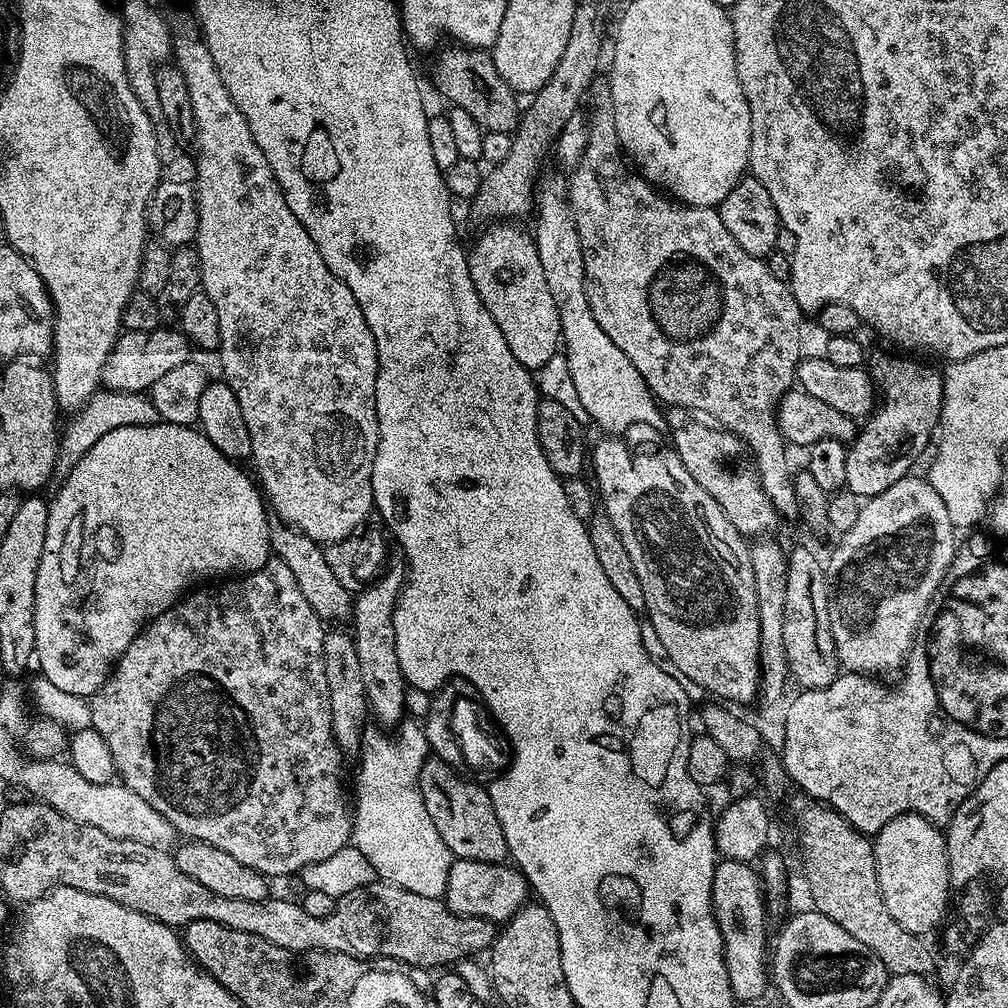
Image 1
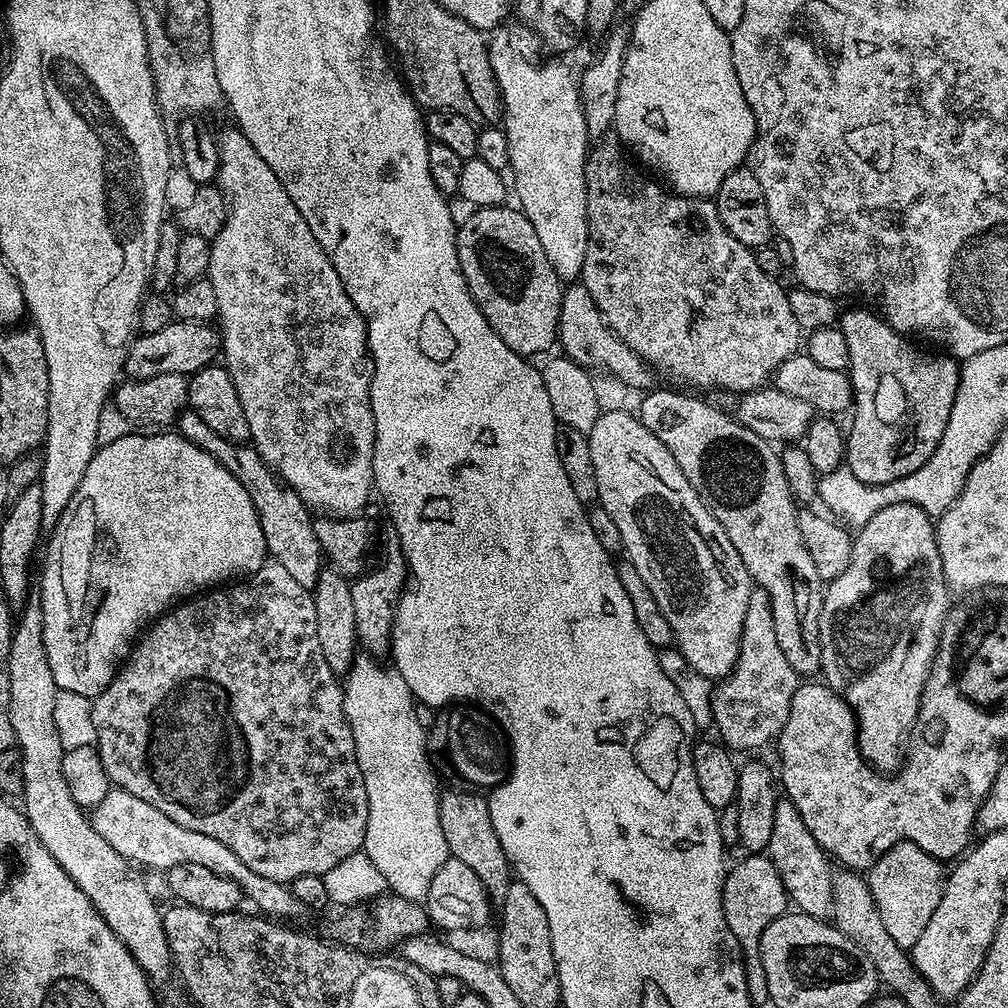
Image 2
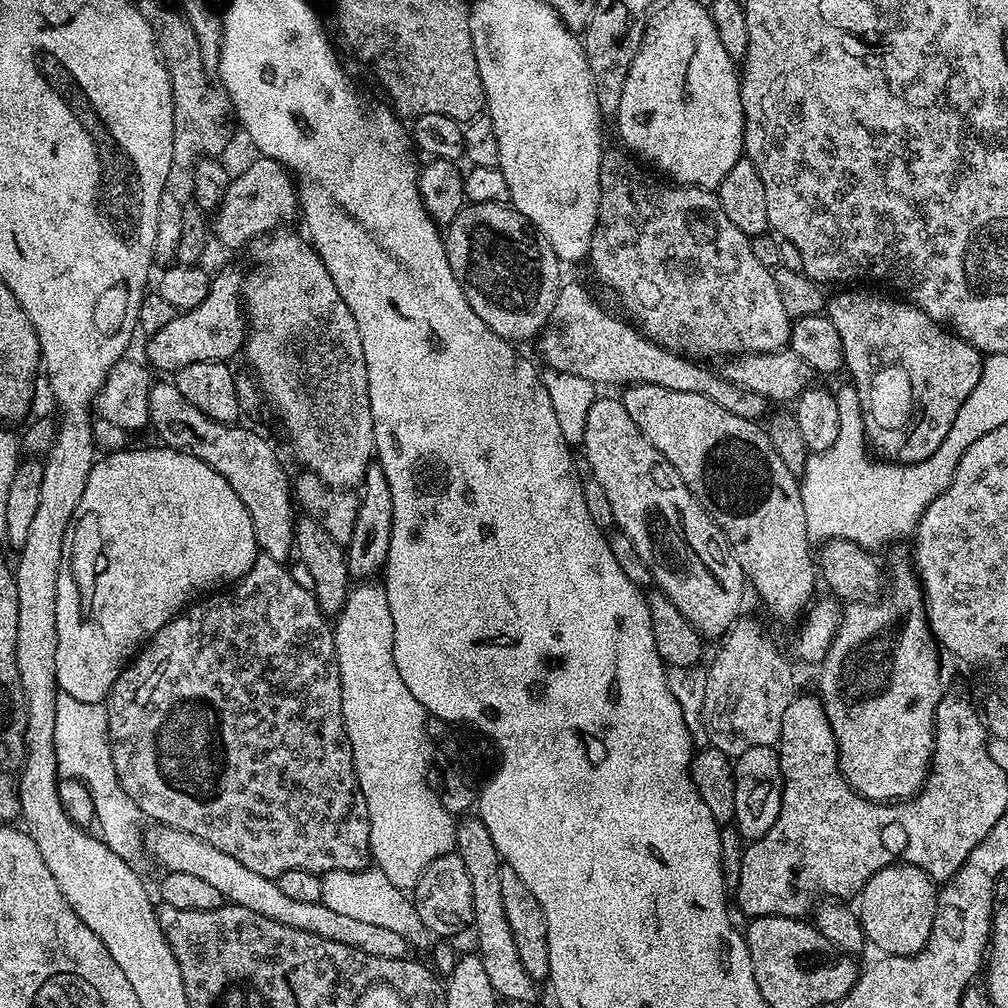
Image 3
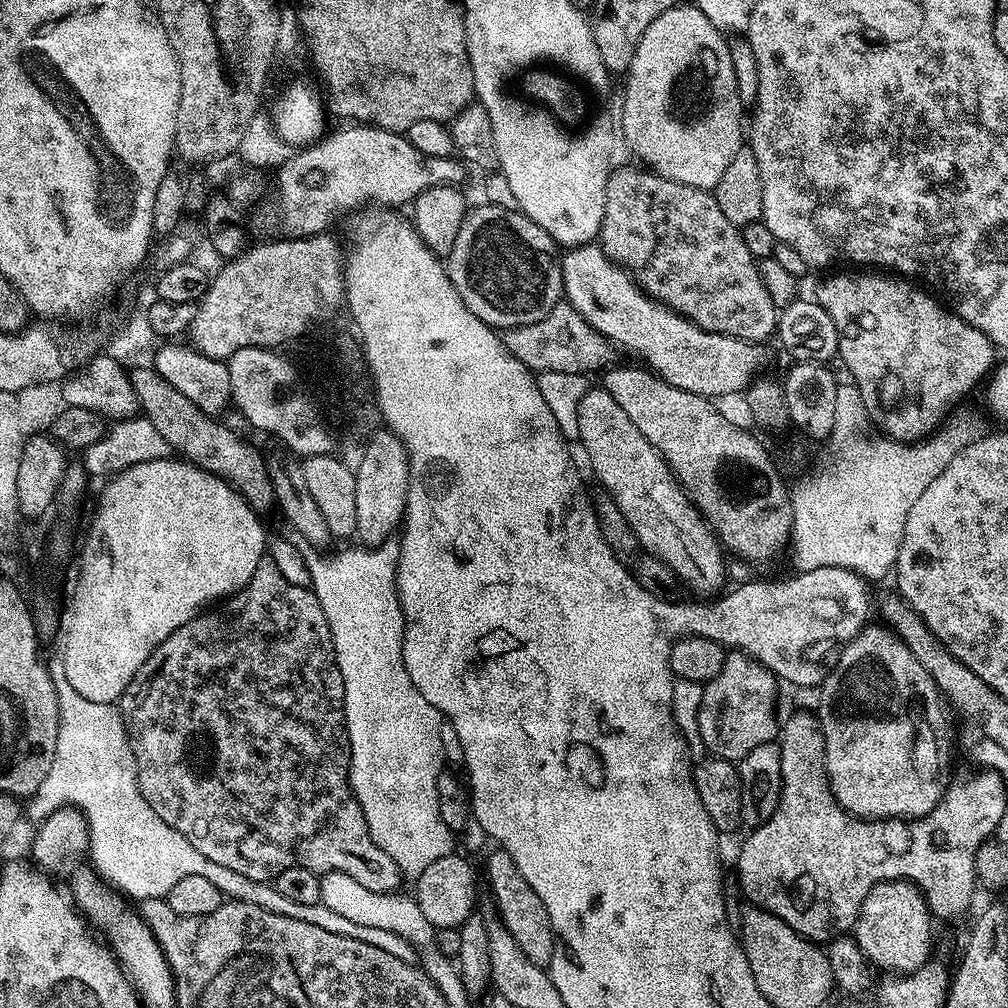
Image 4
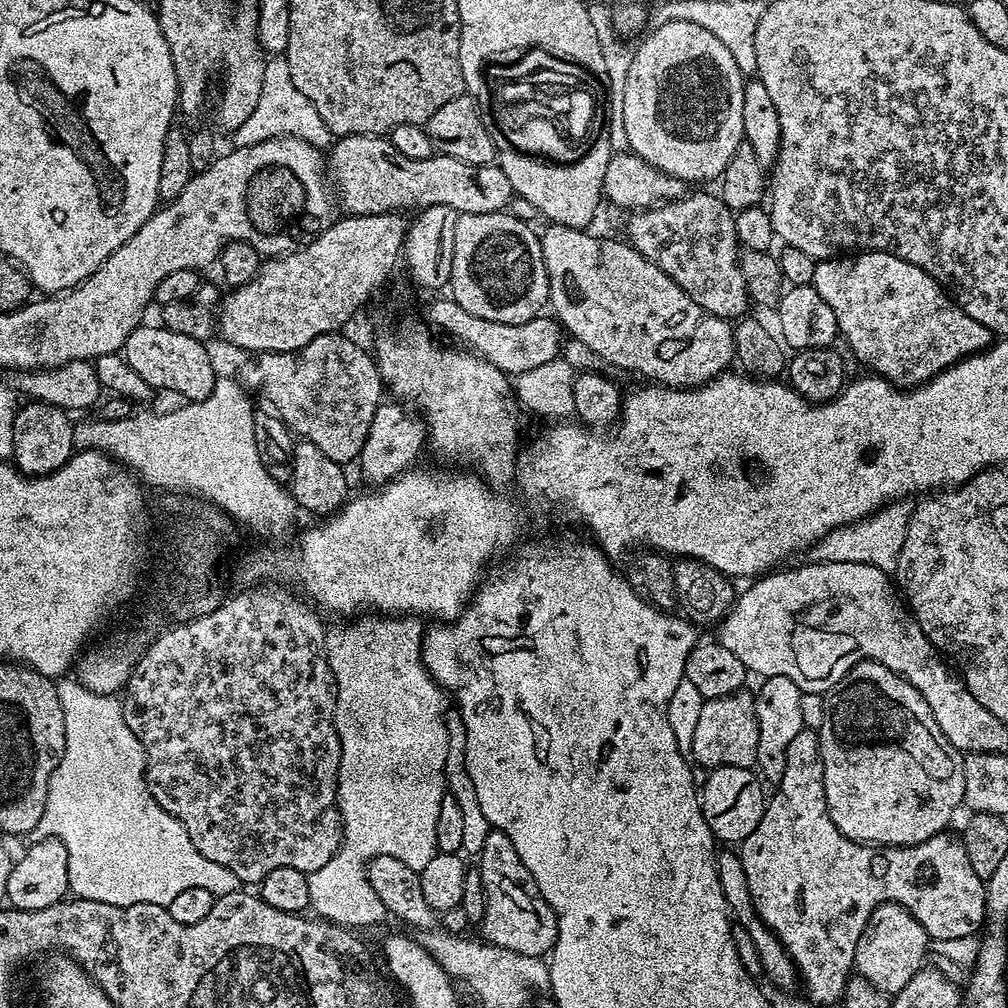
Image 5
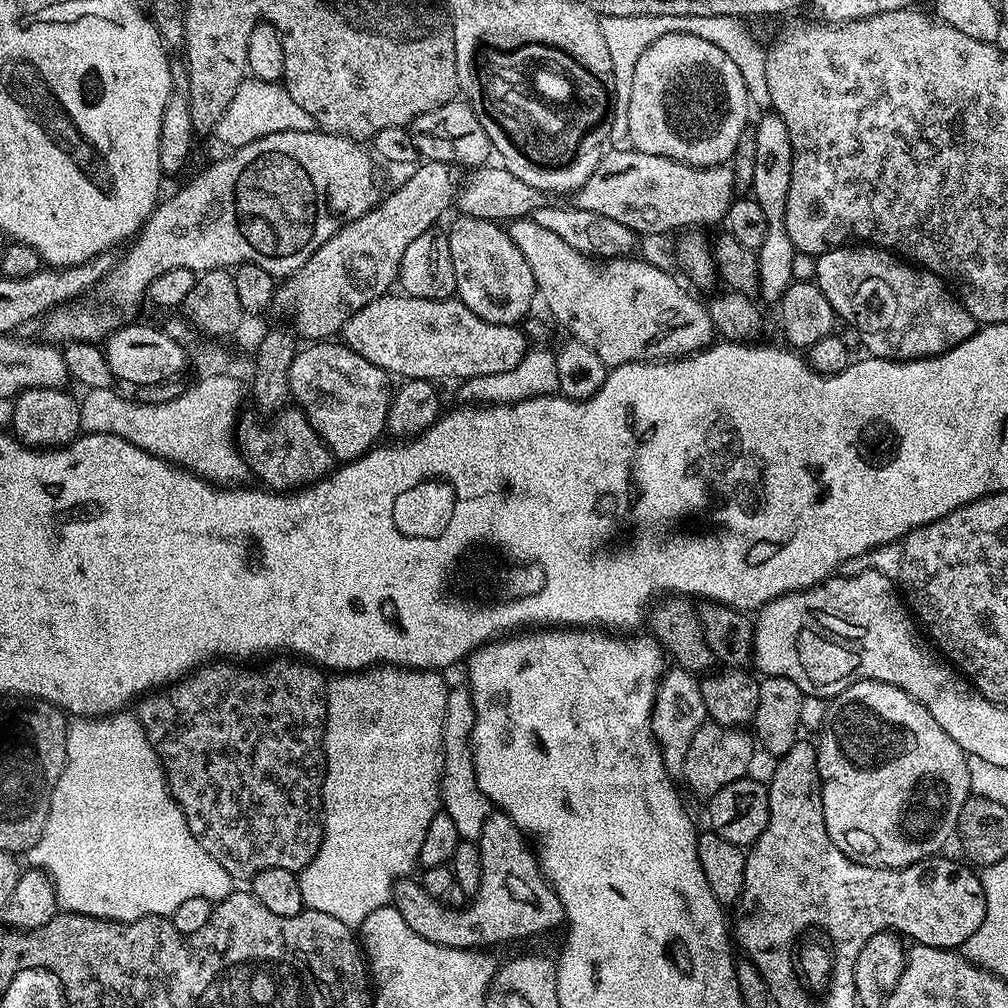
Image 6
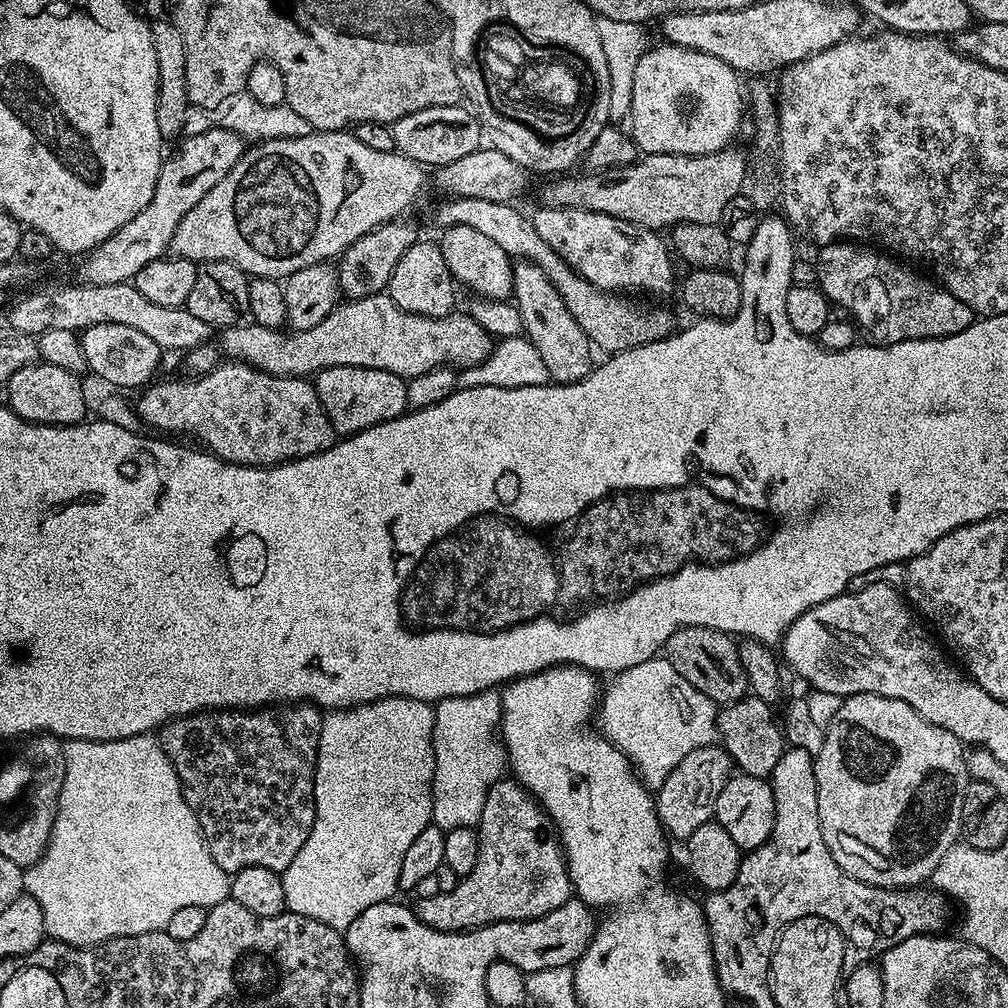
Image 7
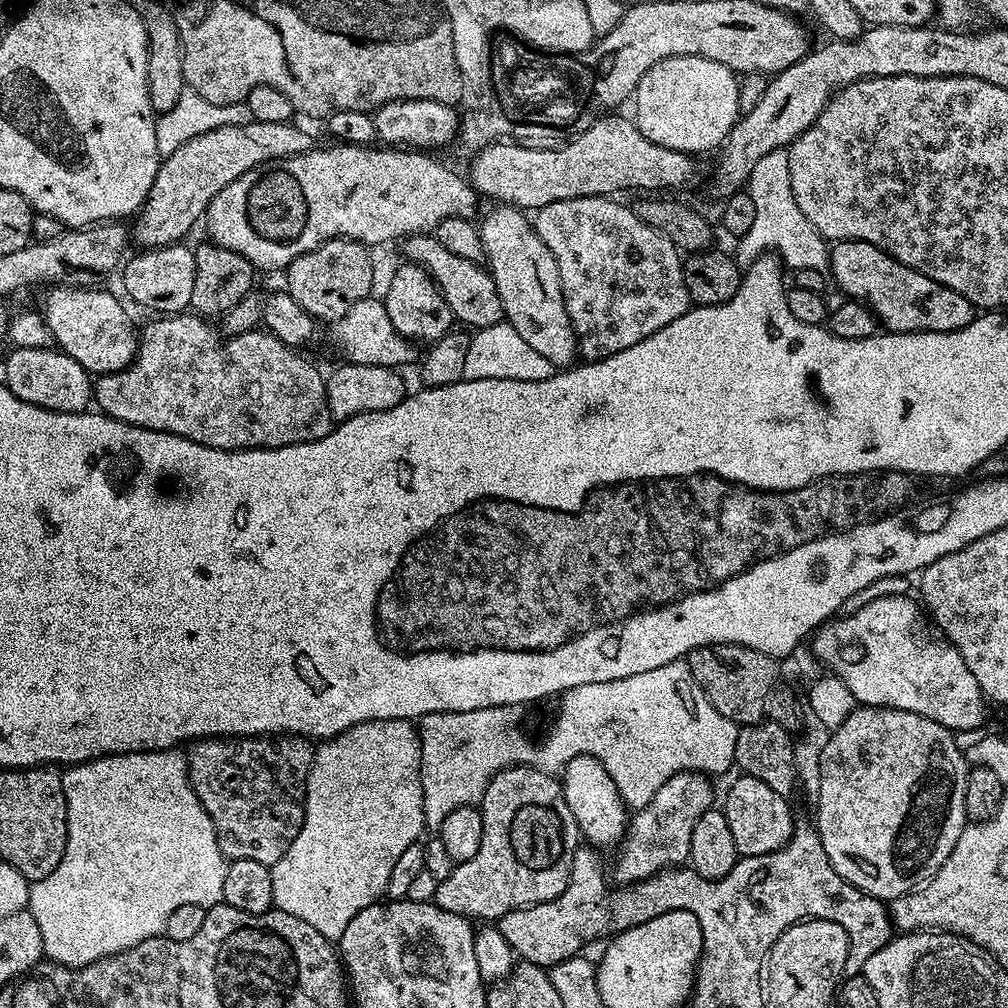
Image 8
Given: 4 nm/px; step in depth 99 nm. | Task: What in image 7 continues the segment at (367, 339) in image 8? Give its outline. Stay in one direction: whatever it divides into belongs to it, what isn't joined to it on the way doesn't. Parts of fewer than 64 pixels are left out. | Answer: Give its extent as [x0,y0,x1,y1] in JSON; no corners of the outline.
[218,294,494,378]

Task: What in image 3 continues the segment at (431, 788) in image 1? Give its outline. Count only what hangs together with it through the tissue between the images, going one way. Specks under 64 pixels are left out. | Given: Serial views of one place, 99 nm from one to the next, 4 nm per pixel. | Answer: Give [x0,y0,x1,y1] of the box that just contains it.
[455,818,537,1004]

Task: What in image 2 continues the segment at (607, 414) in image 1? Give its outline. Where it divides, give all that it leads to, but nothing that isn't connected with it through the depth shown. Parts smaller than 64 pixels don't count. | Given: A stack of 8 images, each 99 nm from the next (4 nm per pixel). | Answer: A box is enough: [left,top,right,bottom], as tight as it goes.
[488,23,590,282]

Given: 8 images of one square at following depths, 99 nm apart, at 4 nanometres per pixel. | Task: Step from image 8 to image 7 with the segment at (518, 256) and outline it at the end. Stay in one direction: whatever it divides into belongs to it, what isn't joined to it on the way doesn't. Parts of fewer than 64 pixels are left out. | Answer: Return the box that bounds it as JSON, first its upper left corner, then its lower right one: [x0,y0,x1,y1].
[511,262,594,384]

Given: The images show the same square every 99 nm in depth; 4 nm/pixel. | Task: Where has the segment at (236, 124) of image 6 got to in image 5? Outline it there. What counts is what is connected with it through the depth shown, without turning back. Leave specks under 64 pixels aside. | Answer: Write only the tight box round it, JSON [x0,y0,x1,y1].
[231,54,333,150]

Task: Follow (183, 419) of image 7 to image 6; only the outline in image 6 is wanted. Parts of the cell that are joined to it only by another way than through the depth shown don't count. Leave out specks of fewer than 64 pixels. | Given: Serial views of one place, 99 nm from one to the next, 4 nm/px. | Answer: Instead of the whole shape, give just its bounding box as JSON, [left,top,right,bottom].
[235,406,334,490]

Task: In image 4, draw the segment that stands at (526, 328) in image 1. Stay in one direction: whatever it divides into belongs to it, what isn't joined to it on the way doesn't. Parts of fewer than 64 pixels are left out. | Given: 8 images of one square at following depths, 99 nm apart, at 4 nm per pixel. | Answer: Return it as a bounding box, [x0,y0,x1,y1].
[446,202,564,330]

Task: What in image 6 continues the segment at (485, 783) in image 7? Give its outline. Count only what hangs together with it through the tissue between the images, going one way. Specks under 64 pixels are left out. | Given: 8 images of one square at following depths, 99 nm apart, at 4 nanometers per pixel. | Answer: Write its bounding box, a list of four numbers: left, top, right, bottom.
[440,687,490,841]

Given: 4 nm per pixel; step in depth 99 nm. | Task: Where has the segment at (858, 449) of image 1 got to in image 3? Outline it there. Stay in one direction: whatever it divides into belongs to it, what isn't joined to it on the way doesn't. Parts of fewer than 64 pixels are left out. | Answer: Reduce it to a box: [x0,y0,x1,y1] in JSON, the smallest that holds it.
[826,290,985,464]

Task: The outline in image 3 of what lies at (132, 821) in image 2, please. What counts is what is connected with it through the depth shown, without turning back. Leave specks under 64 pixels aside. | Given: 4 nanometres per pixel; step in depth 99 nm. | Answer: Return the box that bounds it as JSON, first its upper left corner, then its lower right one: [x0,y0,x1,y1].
[142,823,262,910]

